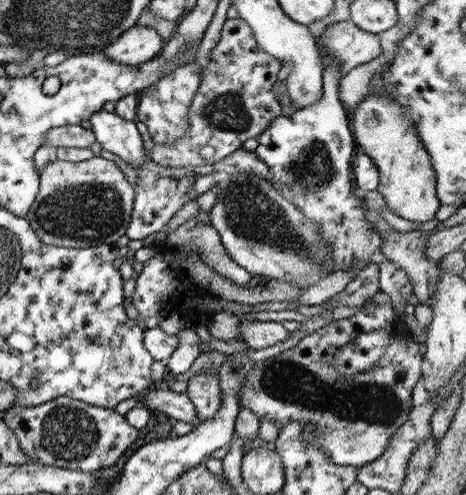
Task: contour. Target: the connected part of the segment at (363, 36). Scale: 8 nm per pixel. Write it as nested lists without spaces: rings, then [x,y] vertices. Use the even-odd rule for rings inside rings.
[[[351,20],[327,25],[315,43],[325,58],[339,61],[342,74],[382,53],[377,34],[359,29]]]

